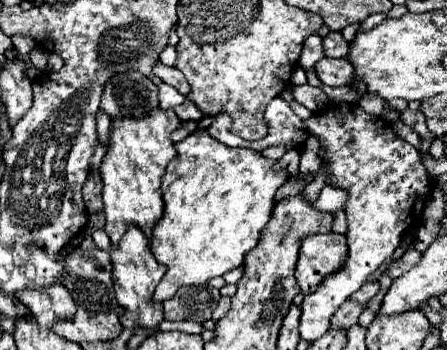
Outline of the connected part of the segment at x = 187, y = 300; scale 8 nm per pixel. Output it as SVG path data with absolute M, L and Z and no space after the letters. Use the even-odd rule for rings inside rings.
M207 284L203 286L183 286L175 292L173 298L165 300L165 318L167 320L195 320L203 324L211 318L219 302L219 290Z

